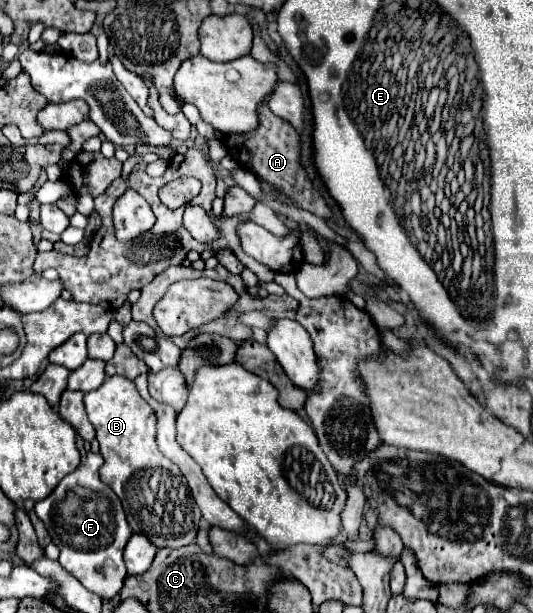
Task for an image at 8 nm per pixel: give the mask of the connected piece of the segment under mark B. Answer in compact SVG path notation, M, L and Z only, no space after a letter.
M108 377L104 385L100 385L96 391L90 391L84 395L86 413L90 417L90 423L96 429L96 439L100 443L100 455L104 457L104 465L100 467L100 479L112 487L112 491L122 501L122 507L126 511L128 525L134 533L140 533L148 537L158 549L170 547L178 549L184 545L190 545L198 533L200 523L200 509L194 503L194 497L190 495L190 489L176 465L168 461L156 447L156 417L152 413L152 407L140 397L134 383L126 377Z

